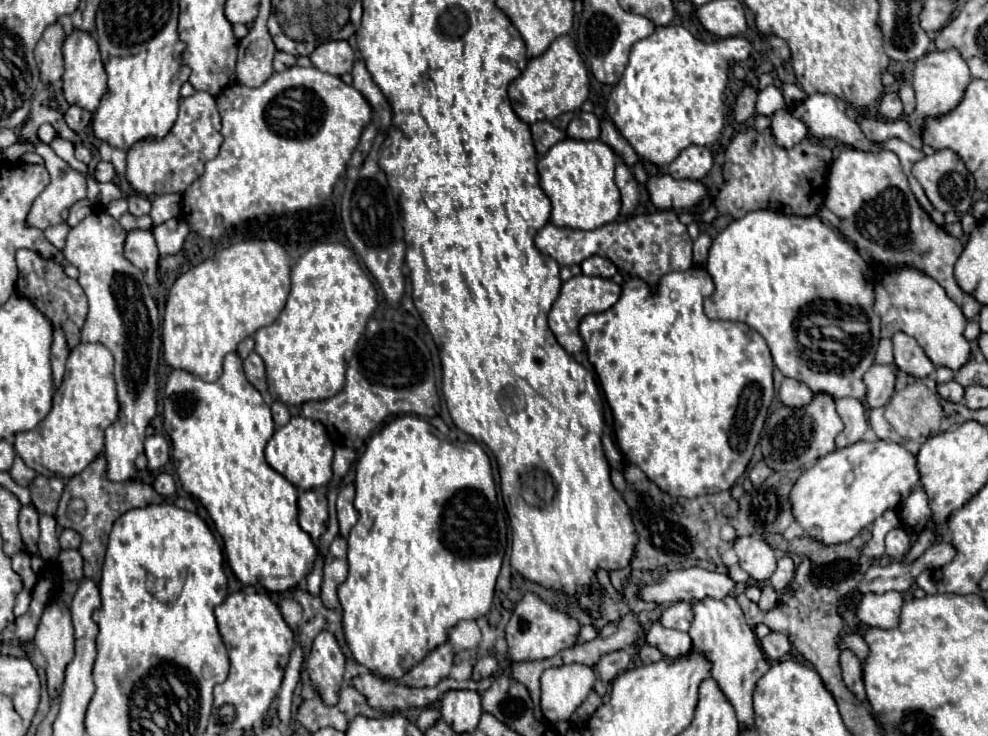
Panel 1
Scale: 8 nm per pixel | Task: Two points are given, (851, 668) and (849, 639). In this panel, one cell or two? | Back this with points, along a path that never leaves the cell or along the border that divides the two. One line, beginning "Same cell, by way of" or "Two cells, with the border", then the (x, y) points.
Two cells, with the border (841, 649), (845, 647), (850, 648), (863, 663)

